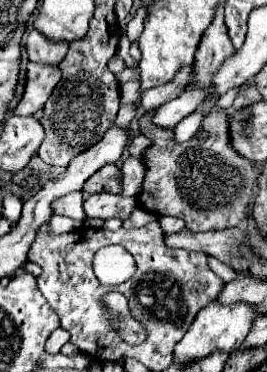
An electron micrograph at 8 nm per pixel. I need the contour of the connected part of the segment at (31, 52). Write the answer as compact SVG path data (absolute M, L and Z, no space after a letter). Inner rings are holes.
M32 29L26 39L28 59L34 63L58 65L66 57L68 47L70 47L68 41L50 41L50 37L40 37L40 33L36 33L36 29Z

